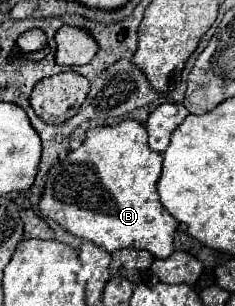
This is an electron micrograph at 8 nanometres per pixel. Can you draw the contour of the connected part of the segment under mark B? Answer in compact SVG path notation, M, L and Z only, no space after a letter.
M125 119L113 127L93 127L87 131L87 139L79 149L69 151L63 159L57 159L45 181L45 191L39 201L39 209L45 217L59 223L65 231L73 233L75 237L87 239L109 253L135 247L147 249L155 257L169 257L173 249L173 237L177 231L177 221L165 211L157 195L157 181L161 173L163 157L149 149L147 145L147 131L141 123L133 119Z

